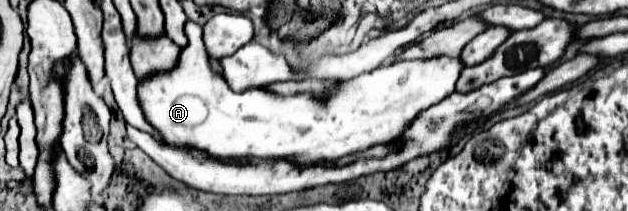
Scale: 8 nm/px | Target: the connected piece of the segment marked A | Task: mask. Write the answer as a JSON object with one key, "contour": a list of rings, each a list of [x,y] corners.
{"contour":[[[188,20],[184,34],[188,44],[180,50],[178,62],[168,72],[156,72],[156,76],[148,76],[138,82],[138,98],[142,102],[142,112],[146,114],[146,122],[166,140],[178,146],[194,146],[206,150],[210,156],[216,158],[290,158],[298,164],[314,164],[318,158],[342,158],[346,154],[368,150],[370,146],[390,142],[398,138],[410,120],[420,112],[426,110],[448,94],[454,92],[456,82],[460,78],[462,68],[466,64],[456,56],[434,56],[426,60],[396,60],[390,66],[376,68],[374,72],[356,76],[352,80],[342,82],[336,90],[328,94],[326,100],[314,100],[310,94],[296,94],[296,96],[278,96],[264,90],[244,90],[234,92],[226,86],[224,78],[212,70],[210,58],[204,50],[202,42],[202,26]]]}

